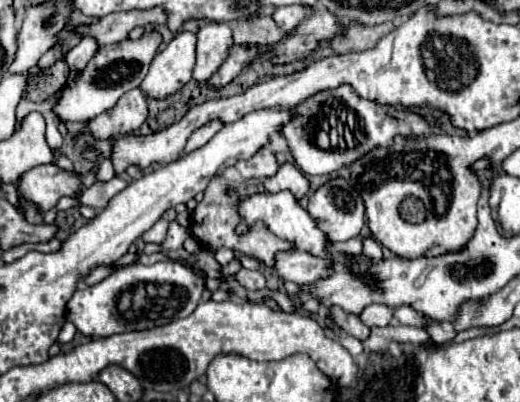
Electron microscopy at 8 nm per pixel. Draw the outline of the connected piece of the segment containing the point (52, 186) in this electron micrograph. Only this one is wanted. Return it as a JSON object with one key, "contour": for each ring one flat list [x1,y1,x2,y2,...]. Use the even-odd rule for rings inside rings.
{"contour":[[48,163,26,171,16,187,28,201,36,203,38,209,46,213,62,195,76,195,82,181,76,171,66,171,54,163]]}

